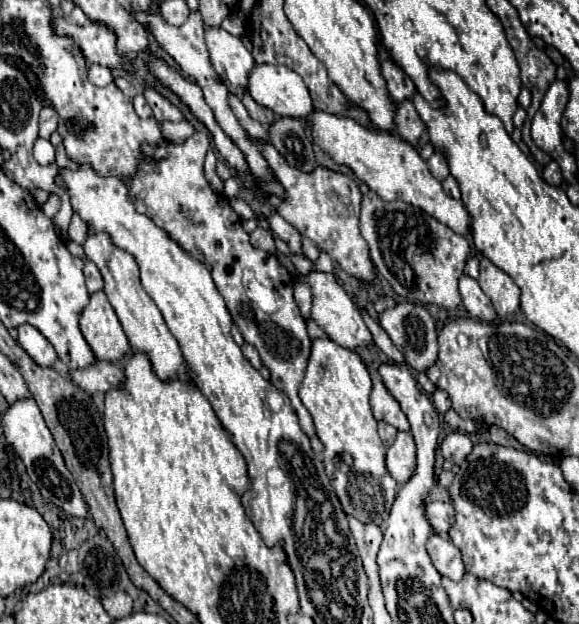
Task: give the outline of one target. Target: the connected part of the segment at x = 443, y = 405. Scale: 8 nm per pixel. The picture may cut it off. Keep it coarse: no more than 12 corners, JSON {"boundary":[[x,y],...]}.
{"boundary":[[439,387],[431,395],[435,409],[443,415],[451,409],[449,395]]}

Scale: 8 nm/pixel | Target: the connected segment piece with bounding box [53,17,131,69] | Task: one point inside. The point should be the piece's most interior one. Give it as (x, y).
(96, 42)

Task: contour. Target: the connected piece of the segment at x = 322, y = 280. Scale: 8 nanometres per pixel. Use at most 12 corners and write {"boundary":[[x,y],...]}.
{"boundary":[[333,273],[297,275],[311,287],[311,317],[335,343],[373,337]]}

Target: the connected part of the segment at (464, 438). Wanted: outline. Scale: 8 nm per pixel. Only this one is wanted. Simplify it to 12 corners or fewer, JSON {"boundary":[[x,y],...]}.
{"boundary":[[447,433],[441,453],[447,461],[461,465],[471,453],[469,435]]}

